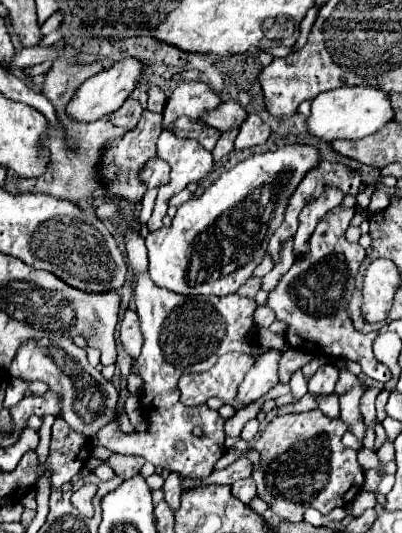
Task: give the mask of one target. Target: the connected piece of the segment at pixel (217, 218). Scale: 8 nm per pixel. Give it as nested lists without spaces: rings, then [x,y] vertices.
[[[283,145],[275,151],[257,153],[237,163],[233,169],[221,173],[201,197],[183,203],[171,227],[147,233],[149,273],[155,277],[155,285],[181,295],[229,295],[235,293],[261,265],[271,235],[283,223],[283,211],[287,211],[287,199],[291,191],[303,181],[303,175],[319,163],[319,149],[313,145]]]

